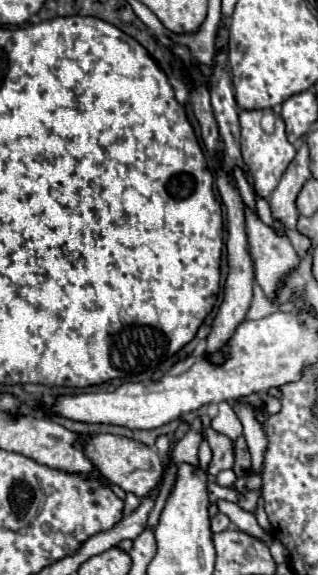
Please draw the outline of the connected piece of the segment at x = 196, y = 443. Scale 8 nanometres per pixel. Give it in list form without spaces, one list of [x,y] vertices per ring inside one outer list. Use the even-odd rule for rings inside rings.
[[[202,427],[202,431],[190,429],[190,431],[178,441],[178,445],[174,447],[172,459],[174,459],[178,465],[182,465],[182,463],[196,465],[196,463],[198,463],[198,447],[200,447],[202,441],[204,441],[204,427]]]

